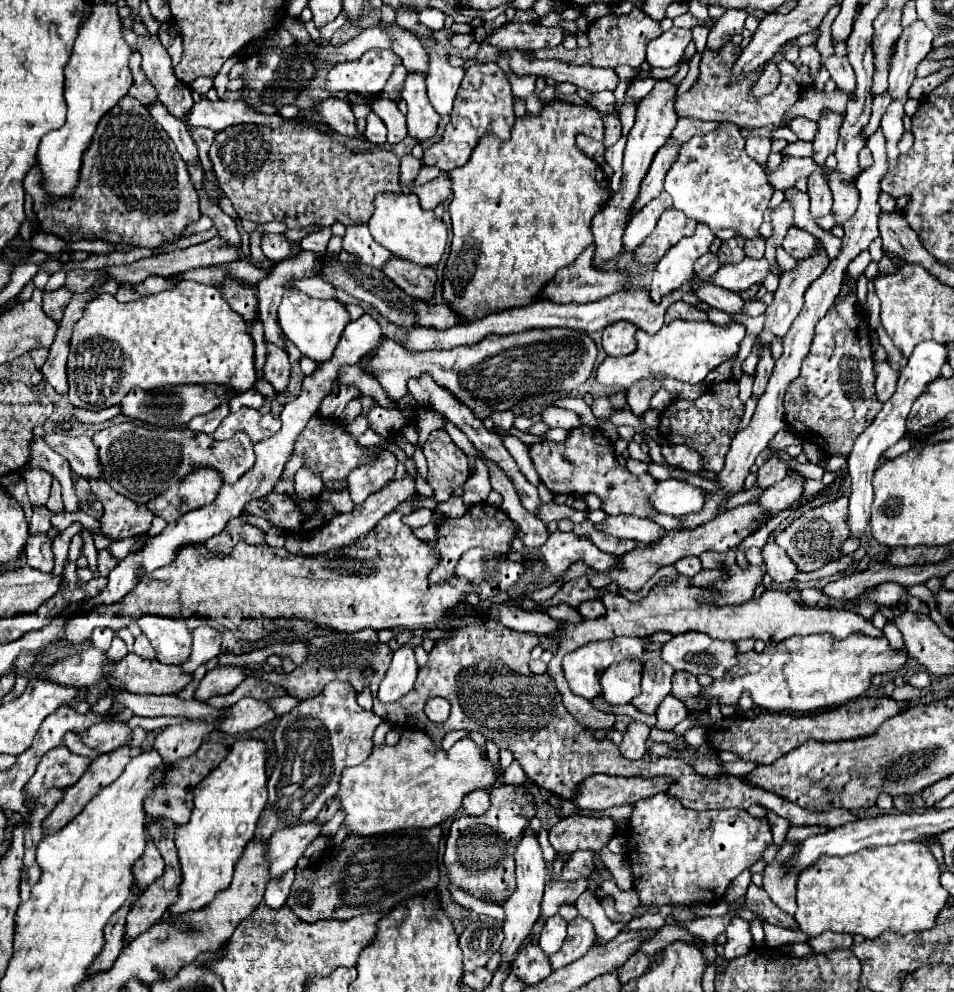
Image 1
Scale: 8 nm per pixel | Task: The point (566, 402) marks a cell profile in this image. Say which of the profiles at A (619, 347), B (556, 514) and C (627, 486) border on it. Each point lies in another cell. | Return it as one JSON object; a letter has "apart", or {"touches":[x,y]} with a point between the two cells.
{"A":"apart","B":"apart","C":{"touches":[589,425]}}

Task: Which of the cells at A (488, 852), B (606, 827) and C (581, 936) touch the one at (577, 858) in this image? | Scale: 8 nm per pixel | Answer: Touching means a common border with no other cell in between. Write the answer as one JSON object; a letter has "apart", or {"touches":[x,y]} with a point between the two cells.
{"A":"apart","B":{"touches":[582,850]},"C":"apart"}

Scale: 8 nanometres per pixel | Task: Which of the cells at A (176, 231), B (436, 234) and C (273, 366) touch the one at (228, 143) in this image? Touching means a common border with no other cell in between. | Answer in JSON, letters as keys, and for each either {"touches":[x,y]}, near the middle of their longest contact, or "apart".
{"A":"apart","B":{"touches":[375,198]},"C":"apart"}

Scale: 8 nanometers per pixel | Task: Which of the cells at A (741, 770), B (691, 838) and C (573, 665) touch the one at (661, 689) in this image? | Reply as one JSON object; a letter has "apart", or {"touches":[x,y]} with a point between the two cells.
{"A":"apart","B":"apart","C":{"touches":[651,658]}}

